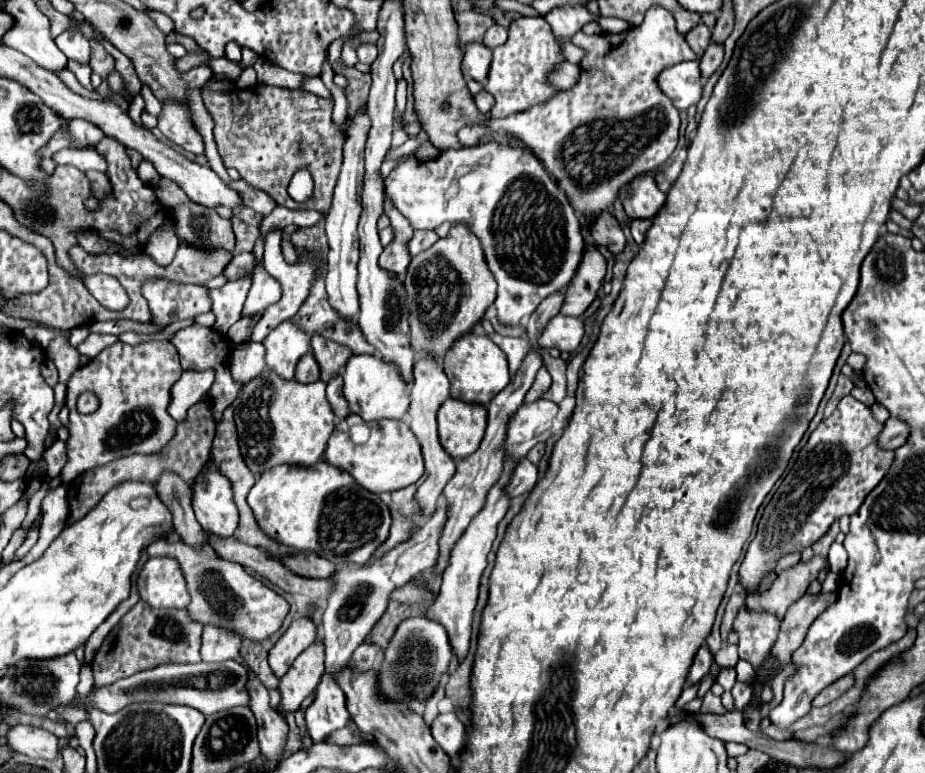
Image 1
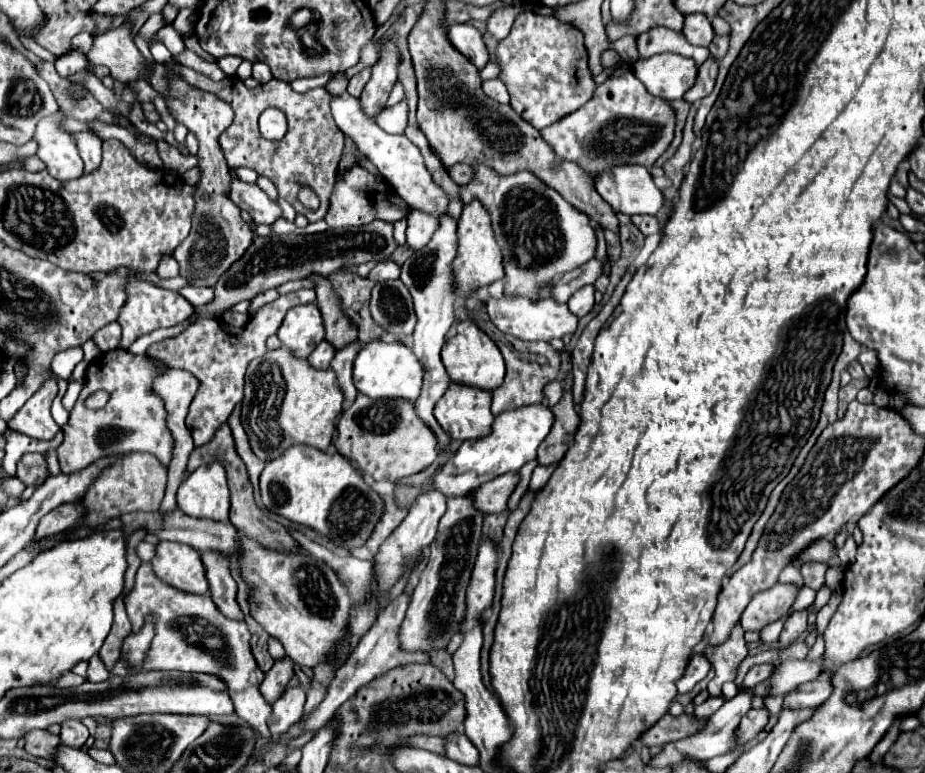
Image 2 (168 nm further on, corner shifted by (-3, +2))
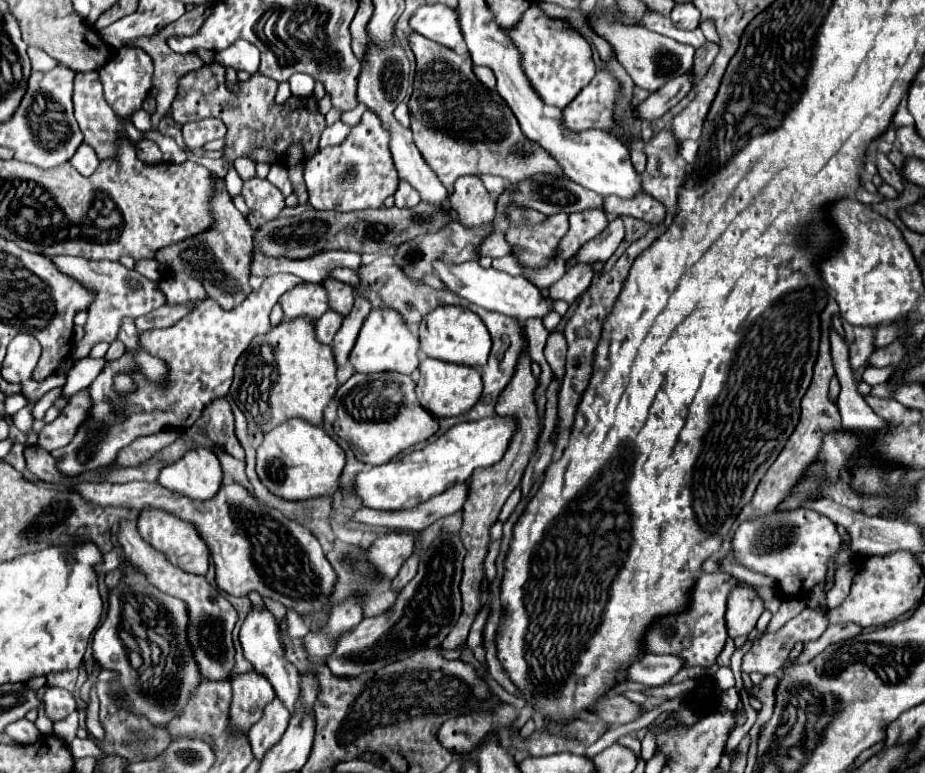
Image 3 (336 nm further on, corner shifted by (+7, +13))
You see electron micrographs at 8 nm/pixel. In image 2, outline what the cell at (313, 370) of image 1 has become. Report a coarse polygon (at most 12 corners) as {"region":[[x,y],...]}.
{"region":[[328,341],[310,353],[314,369],[328,369],[334,353]]}

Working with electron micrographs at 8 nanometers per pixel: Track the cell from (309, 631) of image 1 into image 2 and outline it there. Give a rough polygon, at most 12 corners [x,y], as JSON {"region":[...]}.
{"region":[[286,655],[276,659],[260,689],[270,703],[284,693],[296,663]]}

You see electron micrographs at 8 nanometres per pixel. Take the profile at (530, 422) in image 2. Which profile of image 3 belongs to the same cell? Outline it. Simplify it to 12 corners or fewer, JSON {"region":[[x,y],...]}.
{"region":[[512,418],[460,422],[364,468],[362,506],[414,508],[496,464]]}

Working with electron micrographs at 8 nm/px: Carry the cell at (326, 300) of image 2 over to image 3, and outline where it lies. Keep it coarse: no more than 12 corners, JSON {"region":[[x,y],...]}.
{"region":[[324,280],[330,308],[348,314],[354,288],[336,280]]}

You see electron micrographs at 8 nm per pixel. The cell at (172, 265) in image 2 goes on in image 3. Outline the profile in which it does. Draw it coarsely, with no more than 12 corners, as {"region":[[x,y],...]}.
{"region":[[156,260],[136,262],[136,272],[158,280],[162,266]]}

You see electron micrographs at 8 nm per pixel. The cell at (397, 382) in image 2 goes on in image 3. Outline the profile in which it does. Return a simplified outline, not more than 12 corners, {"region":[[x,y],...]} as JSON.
{"region":[[374,308],[350,362],[412,374],[418,338],[396,310]]}

